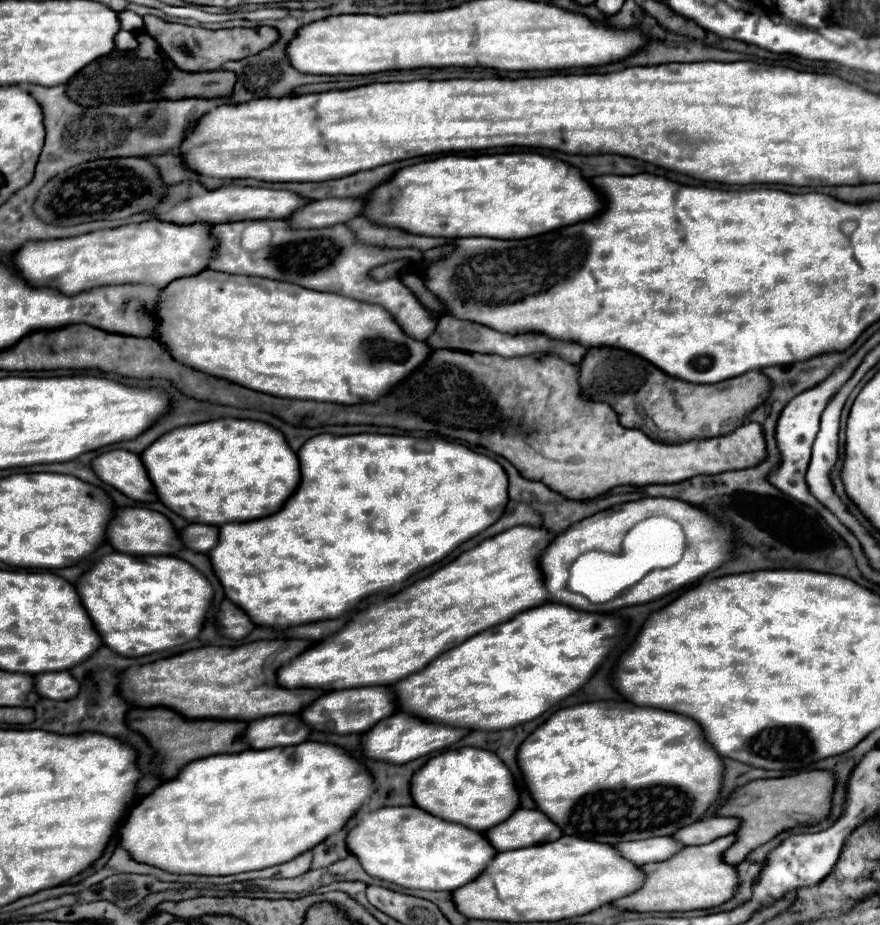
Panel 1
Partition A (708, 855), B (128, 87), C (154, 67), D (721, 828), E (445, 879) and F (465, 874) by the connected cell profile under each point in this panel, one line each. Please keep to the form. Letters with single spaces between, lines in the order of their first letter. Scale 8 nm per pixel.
A
B C
D
E F

